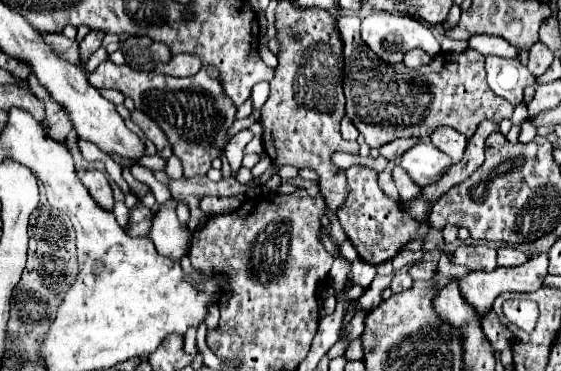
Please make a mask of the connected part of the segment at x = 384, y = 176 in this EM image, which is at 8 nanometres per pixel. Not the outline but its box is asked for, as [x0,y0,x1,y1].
[377,162,400,200]

